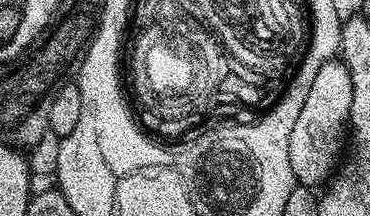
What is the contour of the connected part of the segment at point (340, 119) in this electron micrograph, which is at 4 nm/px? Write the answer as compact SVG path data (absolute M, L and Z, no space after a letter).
M327 58L316 78L310 81L308 96L301 105L299 118L289 136L289 163L299 185L317 188L333 176L348 133L352 107L352 79L341 58Z

